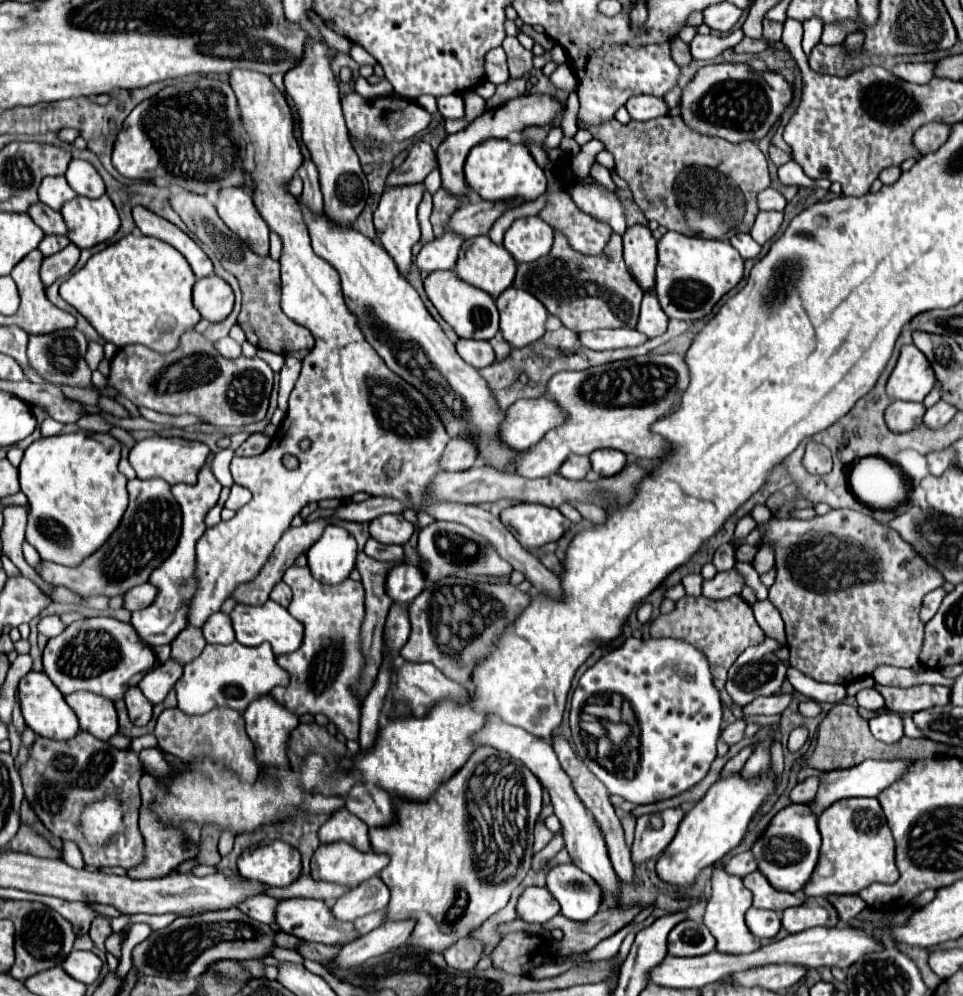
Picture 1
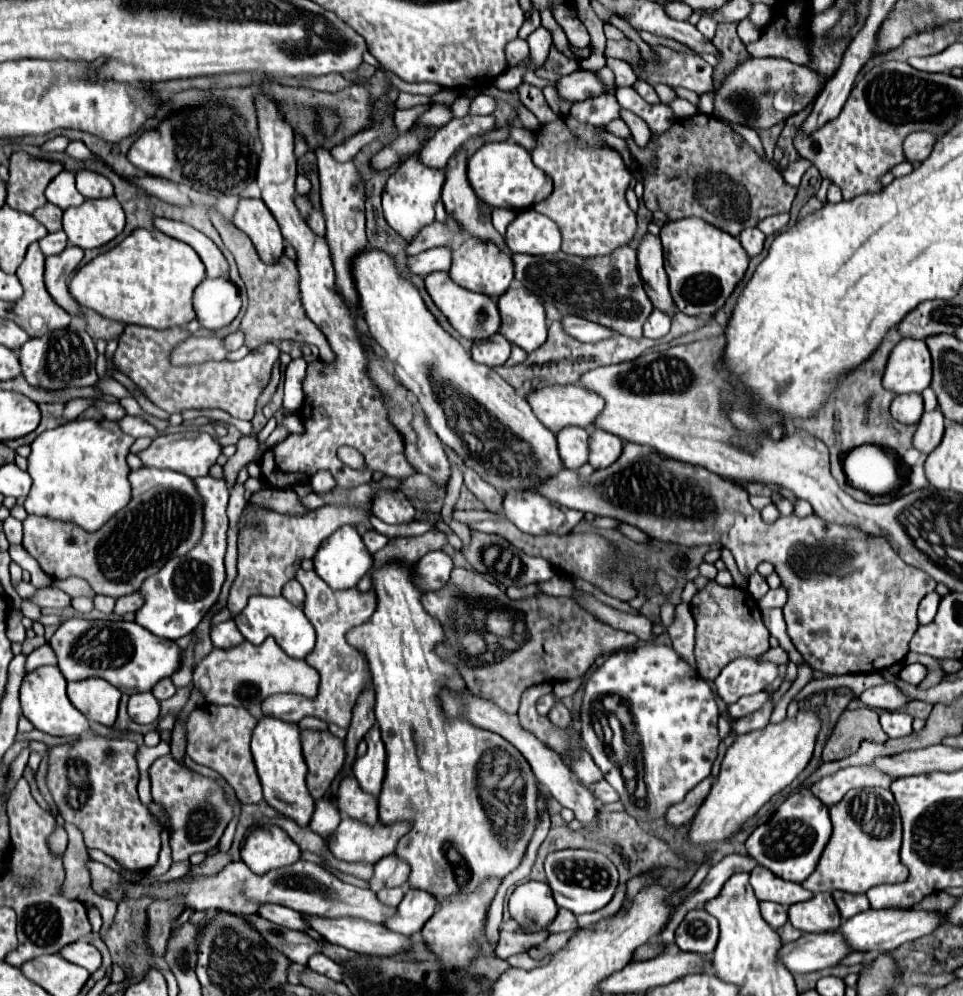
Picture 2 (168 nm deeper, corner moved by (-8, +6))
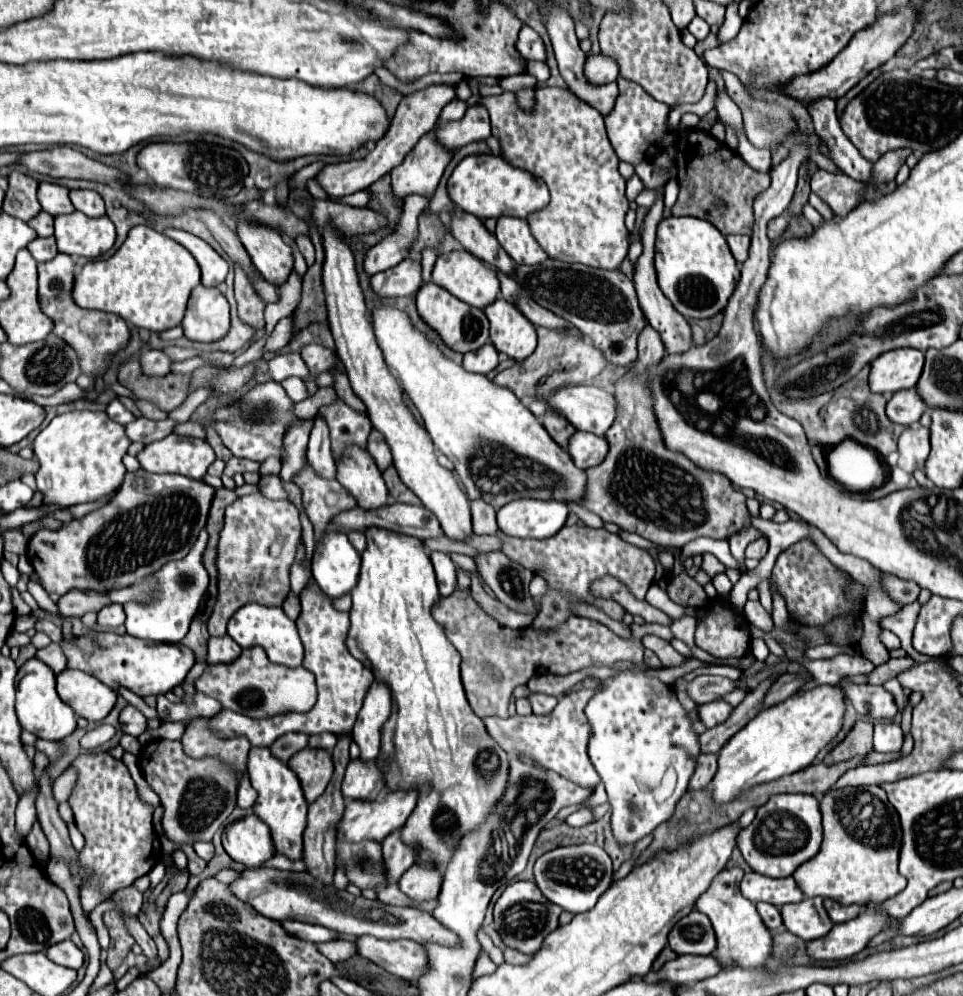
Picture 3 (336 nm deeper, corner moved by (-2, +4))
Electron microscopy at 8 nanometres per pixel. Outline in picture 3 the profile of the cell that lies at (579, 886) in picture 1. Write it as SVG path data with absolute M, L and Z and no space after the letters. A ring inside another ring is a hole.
M595 844L565 846L545 852L541 858L537 858L533 870L535 870L535 884L539 886L543 896L571 914L581 914L591 910L597 904L599 896L613 882L611 858L601 846Z

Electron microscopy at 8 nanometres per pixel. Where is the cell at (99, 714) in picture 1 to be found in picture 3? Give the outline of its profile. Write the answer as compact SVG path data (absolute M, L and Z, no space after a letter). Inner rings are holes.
M63 670L57 674L57 692L77 716L89 722L101 722L111 712L117 698L117 692L107 684L79 670Z

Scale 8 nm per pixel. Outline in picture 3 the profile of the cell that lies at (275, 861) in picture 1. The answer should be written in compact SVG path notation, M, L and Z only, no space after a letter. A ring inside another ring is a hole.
M255 814L229 824L225 830L223 848L235 862L247 868L259 868L277 854L269 826Z

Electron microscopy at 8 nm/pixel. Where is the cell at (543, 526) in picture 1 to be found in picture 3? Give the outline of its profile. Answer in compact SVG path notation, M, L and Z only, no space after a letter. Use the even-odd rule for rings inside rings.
M513 500L497 510L499 530L517 538L549 538L557 534L569 516L569 508L559 500Z

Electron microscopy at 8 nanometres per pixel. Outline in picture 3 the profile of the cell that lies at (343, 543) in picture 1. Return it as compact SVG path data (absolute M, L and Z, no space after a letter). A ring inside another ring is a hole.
M327 532L313 554L313 578L329 598L339 598L357 584L361 554L353 548L347 534Z

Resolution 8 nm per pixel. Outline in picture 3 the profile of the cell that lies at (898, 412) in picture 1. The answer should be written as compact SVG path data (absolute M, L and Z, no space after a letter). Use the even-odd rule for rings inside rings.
M901 390L887 402L887 416L895 424L911 426L919 422L921 414L927 410L927 406L921 402L921 396L913 390Z

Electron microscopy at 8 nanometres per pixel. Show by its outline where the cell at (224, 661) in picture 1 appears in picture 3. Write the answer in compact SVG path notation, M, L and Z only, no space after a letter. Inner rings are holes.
M261 646L245 648L235 662L229 664L207 664L205 672L195 680L195 688L205 696L221 702L223 708L251 716L263 718L273 714L283 714L283 710L311 710L317 698L313 674L303 666L289 668L273 664Z

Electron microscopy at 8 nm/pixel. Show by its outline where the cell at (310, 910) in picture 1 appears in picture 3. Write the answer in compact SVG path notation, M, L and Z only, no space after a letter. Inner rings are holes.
M359 936L357 954L385 968L403 980L419 978L425 970L425 948L413 940L381 940L373 936Z

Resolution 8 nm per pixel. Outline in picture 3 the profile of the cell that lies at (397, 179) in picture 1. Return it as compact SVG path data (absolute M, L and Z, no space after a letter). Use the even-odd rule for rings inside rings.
M471 106L467 108L461 120L445 122L435 130L437 142L441 142L447 150L453 152L475 140L487 140L489 136L491 136L491 122L483 106Z

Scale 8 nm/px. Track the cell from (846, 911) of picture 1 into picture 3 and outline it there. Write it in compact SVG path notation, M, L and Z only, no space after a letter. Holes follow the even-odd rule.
M825 898L823 904L825 904L825 910L827 910L829 918L831 918L835 924L839 924L839 922L847 922L847 920L853 920L853 918L857 918L859 912L861 912L861 906L857 906L857 904L841 906L839 902L835 902L835 900L831 900L831 898Z

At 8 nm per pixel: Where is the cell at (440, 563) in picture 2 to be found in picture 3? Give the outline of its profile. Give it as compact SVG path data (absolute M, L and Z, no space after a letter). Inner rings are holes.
M431 552L431 562L437 576L437 586L441 596L449 596L455 590L457 578L455 578L455 564L449 558L449 554L443 552Z

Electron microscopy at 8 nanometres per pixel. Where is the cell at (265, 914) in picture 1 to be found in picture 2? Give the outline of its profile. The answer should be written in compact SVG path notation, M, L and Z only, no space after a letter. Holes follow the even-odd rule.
M279 904L261 906L259 916L267 918L269 922L275 922L279 926L291 928L291 930L307 930L307 920L303 920L303 914L299 914L299 912L291 910L291 908L279 906Z

